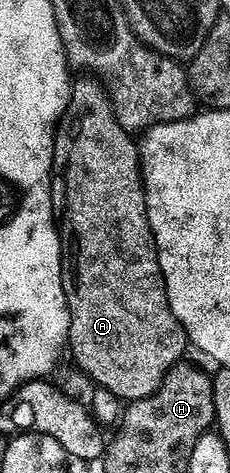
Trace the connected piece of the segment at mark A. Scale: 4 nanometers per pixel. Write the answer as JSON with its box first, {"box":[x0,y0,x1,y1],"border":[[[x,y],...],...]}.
{"box":[58,77,189,401],"border":[[[76,77],[72,79],[72,95],[68,98],[68,109],[62,116],[63,122],[68,122],[68,160],[64,163],[64,220],[58,223],[60,241],[66,252],[66,267],[70,272],[70,279],[76,282],[75,291],[68,296],[68,341],[67,350],[72,351],[76,363],[93,379],[92,383],[97,387],[105,387],[116,395],[120,401],[131,401],[150,397],[162,385],[166,373],[176,363],[185,358],[184,350],[189,350],[188,334],[182,329],[178,317],[170,309],[170,301],[166,297],[164,288],[164,272],[160,256],[156,253],[156,242],[150,229],[148,210],[144,200],[144,181],[140,173],[140,153],[135,138],[116,120],[116,114],[112,108],[112,101],[100,80],[95,77]]]}

